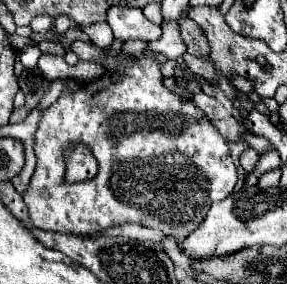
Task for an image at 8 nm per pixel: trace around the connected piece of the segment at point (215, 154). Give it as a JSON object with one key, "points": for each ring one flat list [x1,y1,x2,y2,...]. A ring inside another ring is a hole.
{"points":[[120,53,126,67,106,69,92,81,92,91,80,87,76,91,62,89,58,101,42,113,34,135,36,169,24,191,24,201,30,209,30,221,44,231,70,233,90,237,102,229,132,221,172,235,184,241,204,221,212,203,228,197,236,185,236,165,232,163,226,139,204,117,202,109,190,99,182,99,164,87,160,63,150,57,134,57],[74,143,86,143,98,159,100,171,94,179,66,183,62,177,62,151]]}

